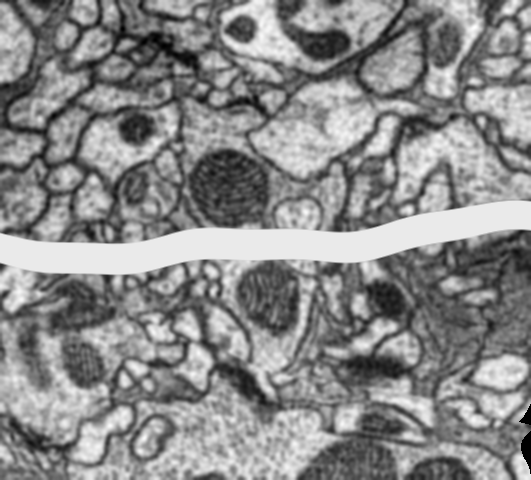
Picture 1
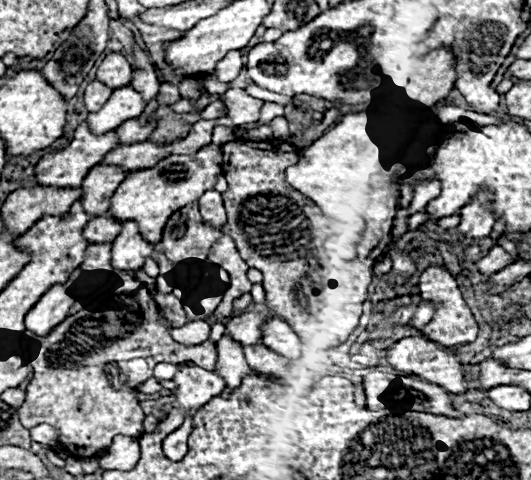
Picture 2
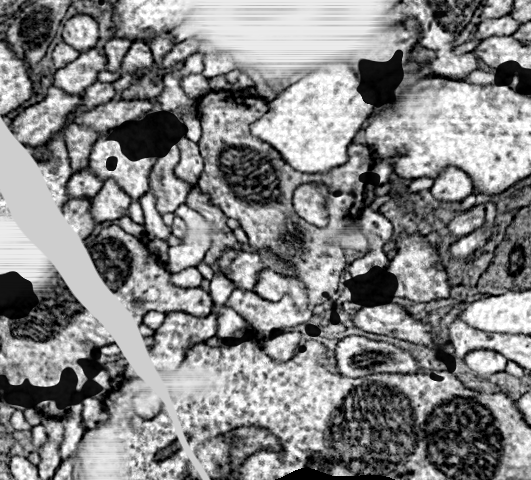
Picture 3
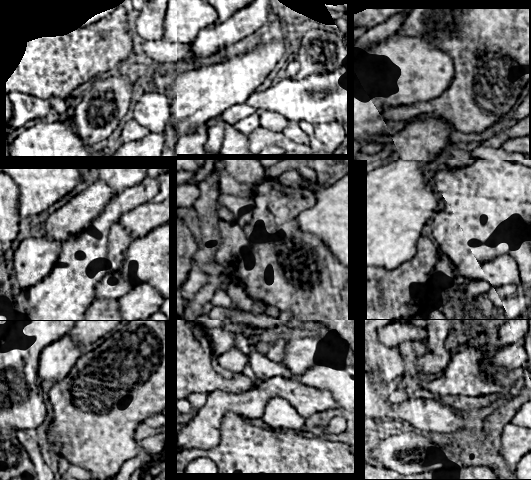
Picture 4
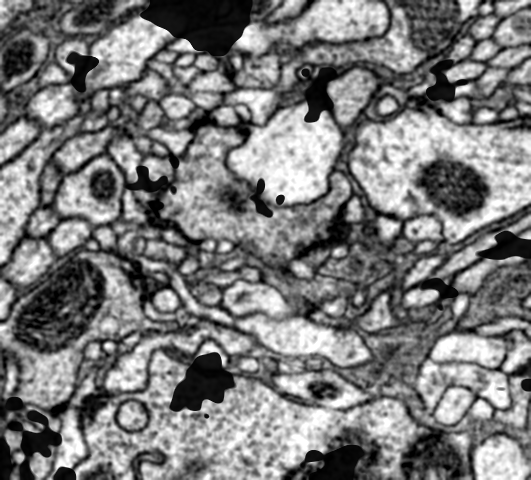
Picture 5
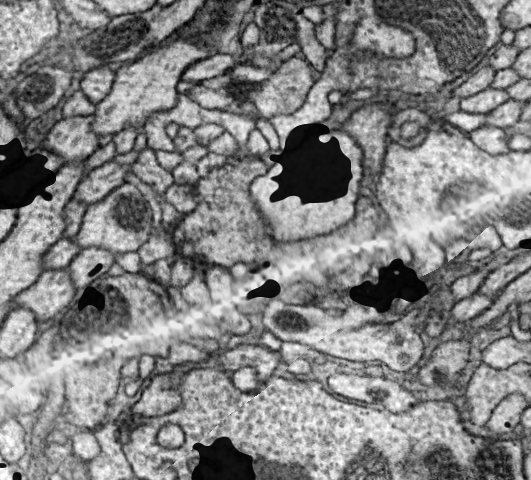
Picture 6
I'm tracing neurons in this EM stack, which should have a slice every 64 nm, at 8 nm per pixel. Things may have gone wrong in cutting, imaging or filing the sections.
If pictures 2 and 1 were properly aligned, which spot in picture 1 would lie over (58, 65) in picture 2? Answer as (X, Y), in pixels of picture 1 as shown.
(26, 1)

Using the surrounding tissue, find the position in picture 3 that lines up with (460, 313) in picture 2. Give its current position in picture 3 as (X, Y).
(435, 274)

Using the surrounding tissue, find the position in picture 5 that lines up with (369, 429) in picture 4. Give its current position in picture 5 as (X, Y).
(290, 365)

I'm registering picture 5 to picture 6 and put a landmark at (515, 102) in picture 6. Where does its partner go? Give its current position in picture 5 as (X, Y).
(487, 75)

